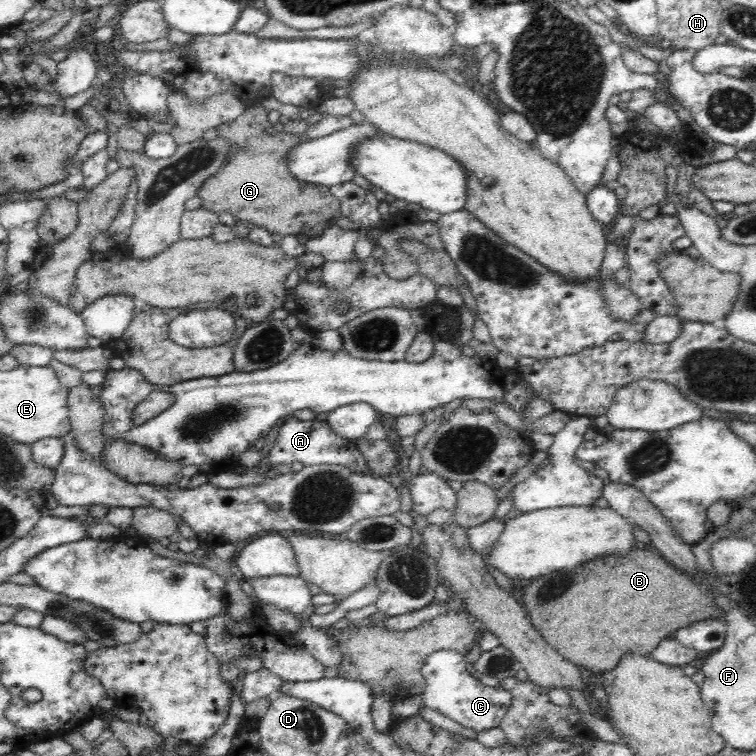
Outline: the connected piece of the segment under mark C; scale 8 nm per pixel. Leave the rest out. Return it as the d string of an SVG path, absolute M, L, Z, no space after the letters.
M438 650L426 657L421 667L425 679L421 694L424 705L477 733L499 726L510 708L510 692L501 686L492 687L480 683L466 670L467 660L460 652Z

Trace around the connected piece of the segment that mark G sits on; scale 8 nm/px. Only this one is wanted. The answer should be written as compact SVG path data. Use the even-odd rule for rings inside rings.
M262 104L245 110L245 112L233 122L222 124L218 127L218 138L236 143L236 148L230 152L224 166L210 178L206 178L196 196L202 199L202 209L214 211L219 215L222 212L233 214L236 220L256 226L264 226L272 234L280 236L296 235L300 239L320 236L324 230L339 223L342 219L341 204L335 198L328 187L316 184L304 184L301 180L294 179L288 169L286 154L303 142L301 136L282 134L273 129L268 129L269 112Z

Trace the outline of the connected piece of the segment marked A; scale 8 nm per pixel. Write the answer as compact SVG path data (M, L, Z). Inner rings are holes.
M292 417L286 420L279 428L274 446L270 449L267 457L267 466L277 464L294 464L295 466L312 466L315 464L342 465L358 474L372 475L374 472L366 463L362 451L352 444L351 440L340 438L330 428L326 421L318 419L301 421Z

